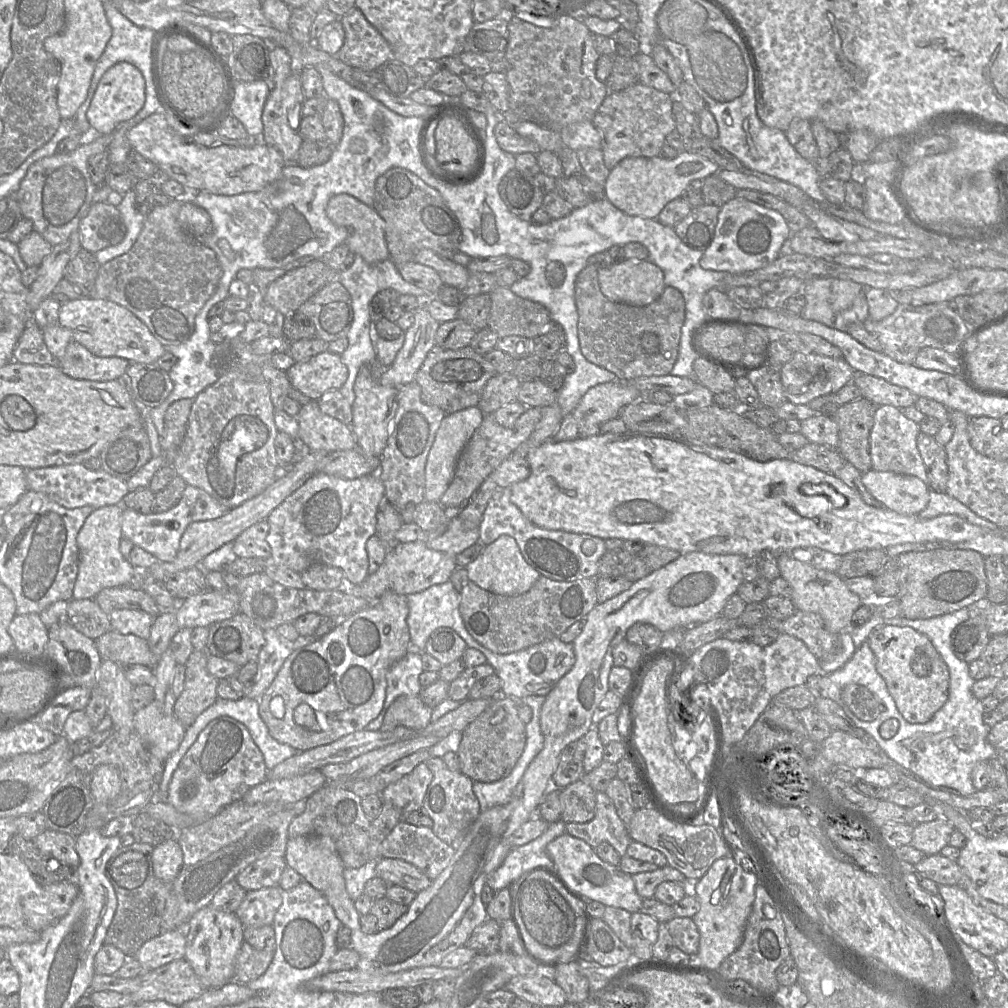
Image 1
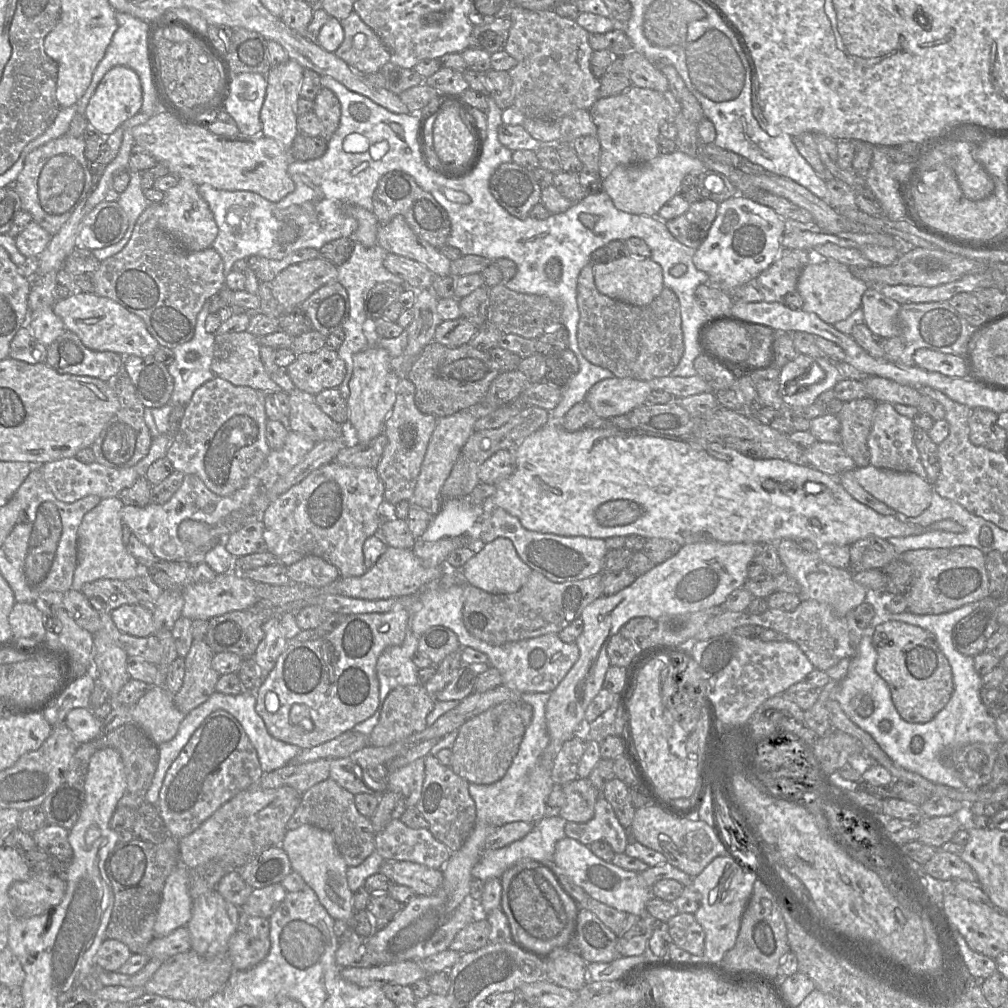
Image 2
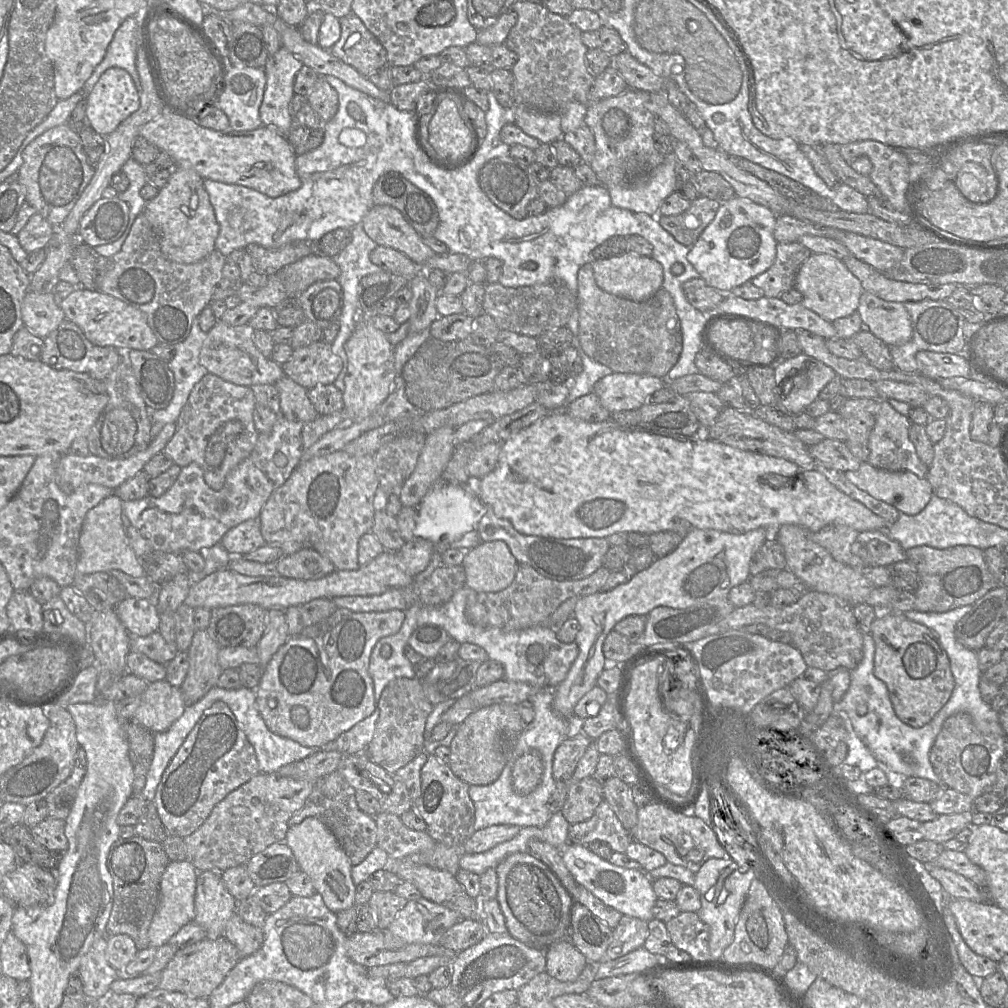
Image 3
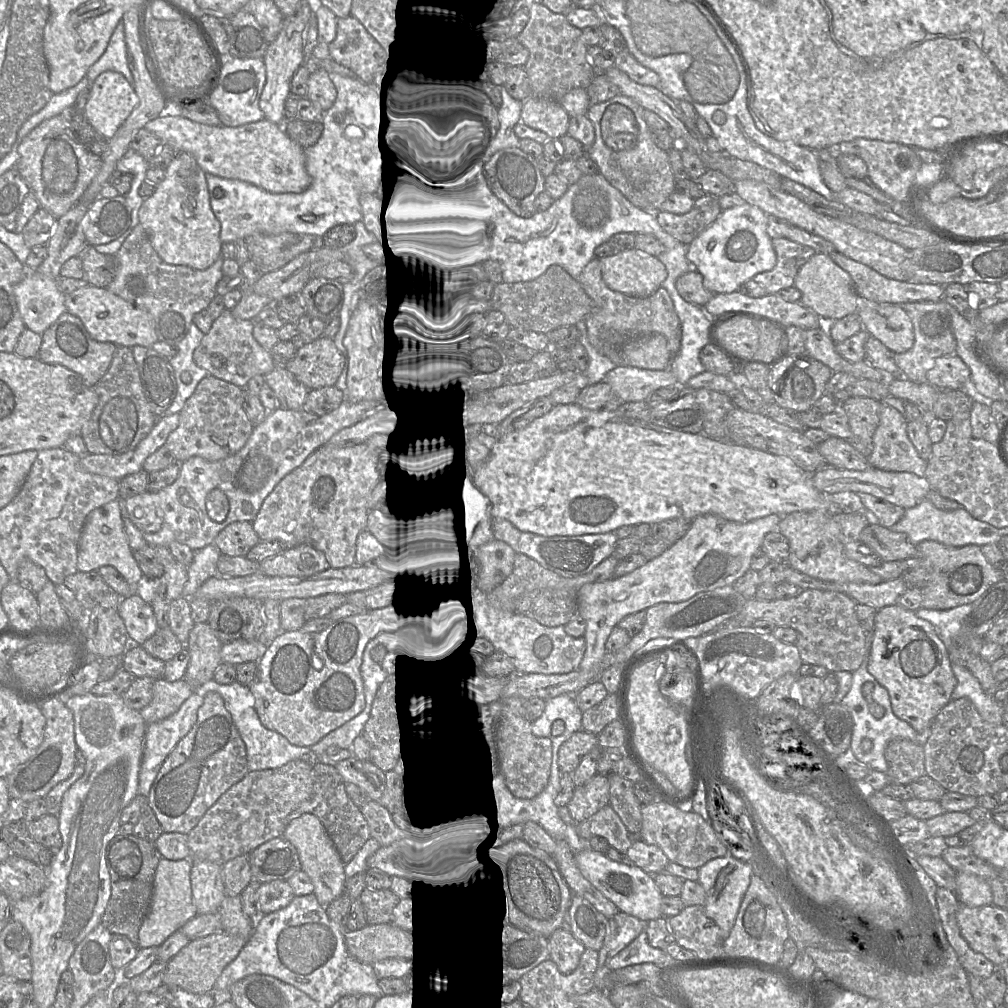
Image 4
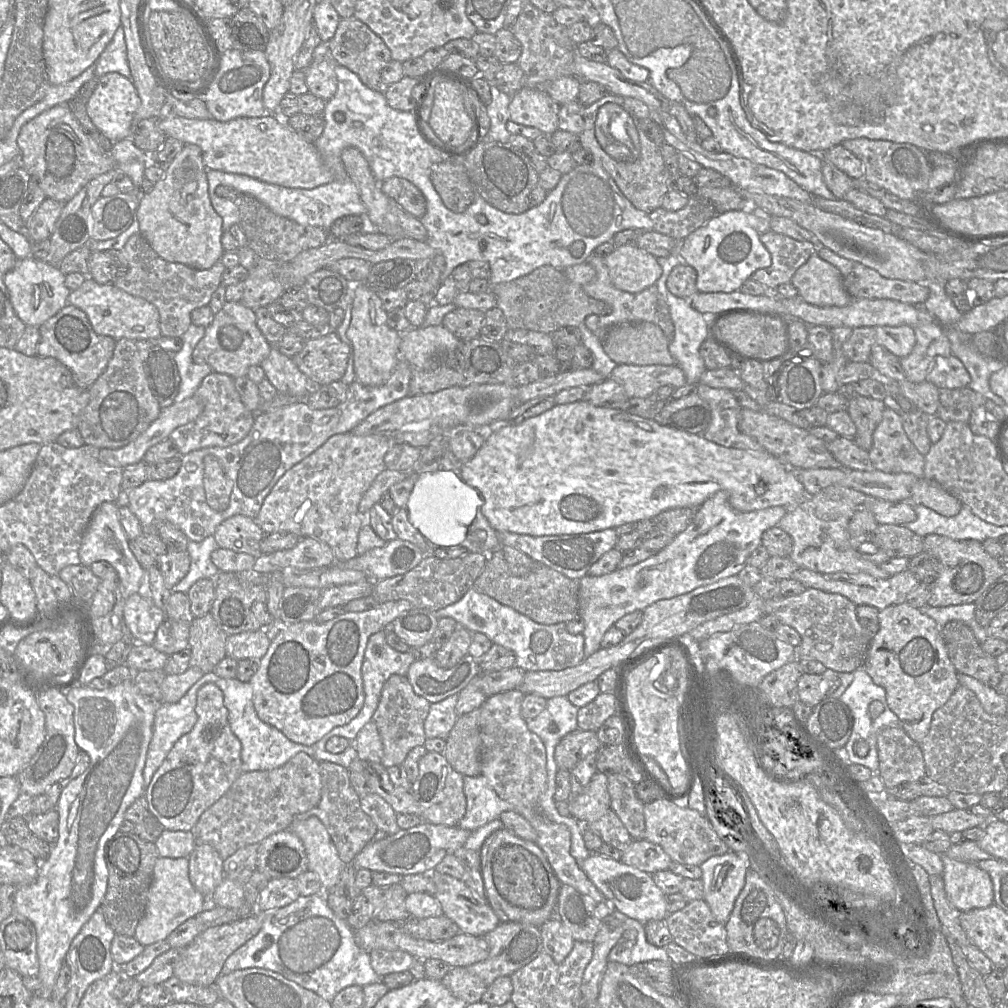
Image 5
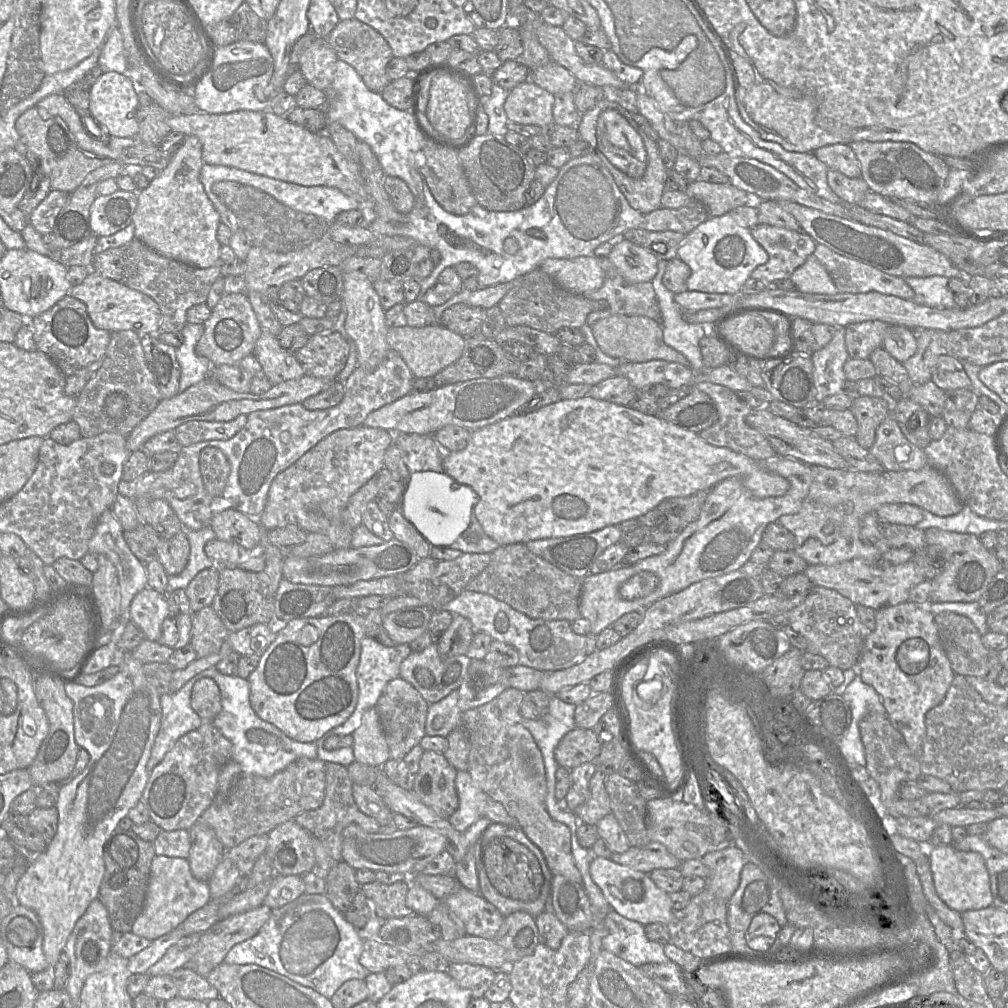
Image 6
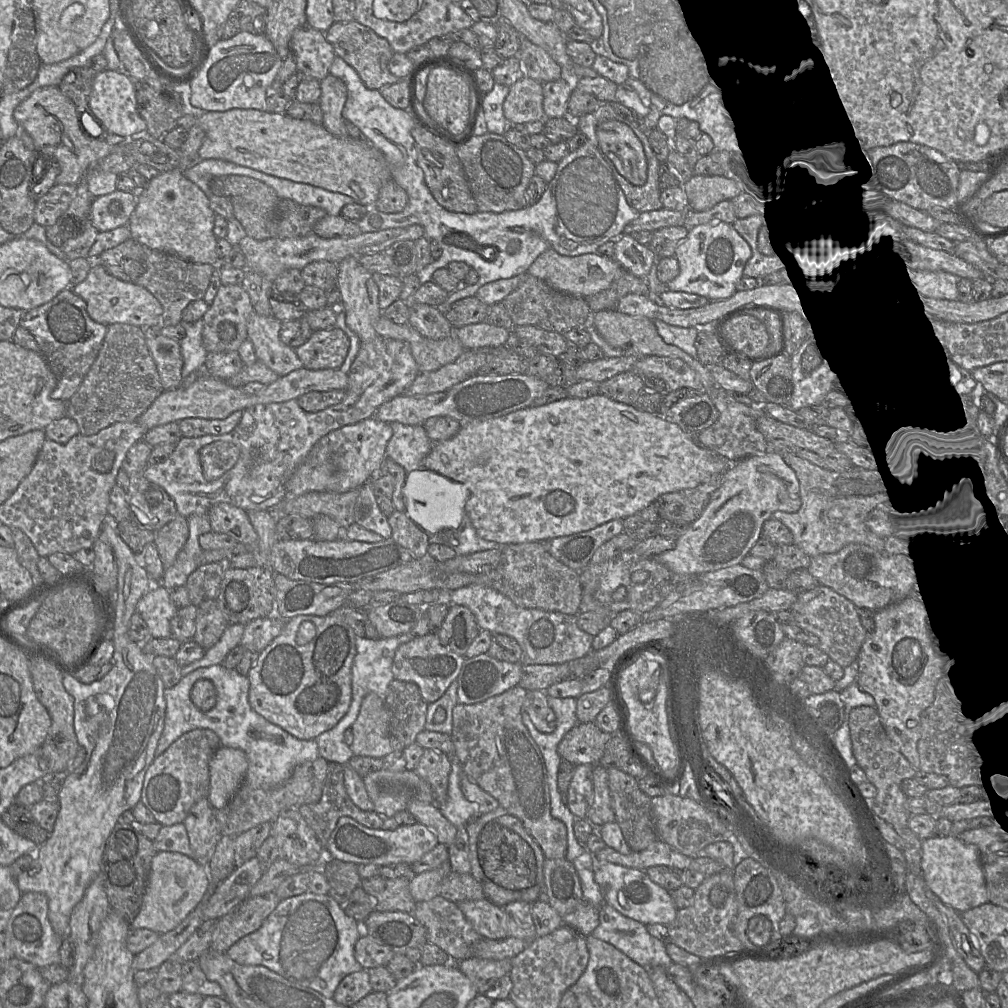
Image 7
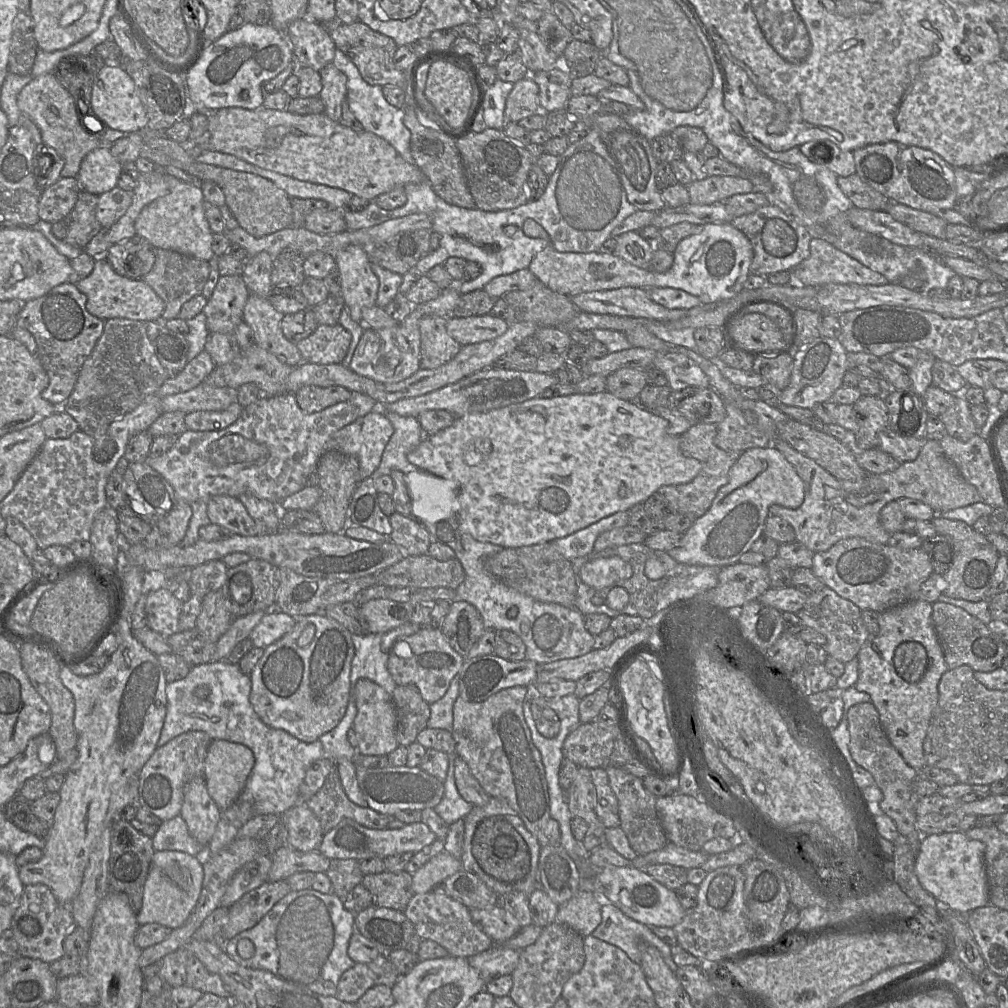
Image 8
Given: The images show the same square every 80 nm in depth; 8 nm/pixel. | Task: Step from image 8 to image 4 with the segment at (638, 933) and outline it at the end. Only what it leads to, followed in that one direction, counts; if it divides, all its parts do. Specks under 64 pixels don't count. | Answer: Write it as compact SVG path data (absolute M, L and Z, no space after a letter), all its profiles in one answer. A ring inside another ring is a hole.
M643 930L629 945L609 960L608 968L614 971L642 963L653 963L660 968L673 960L664 950L650 946L646 931Z

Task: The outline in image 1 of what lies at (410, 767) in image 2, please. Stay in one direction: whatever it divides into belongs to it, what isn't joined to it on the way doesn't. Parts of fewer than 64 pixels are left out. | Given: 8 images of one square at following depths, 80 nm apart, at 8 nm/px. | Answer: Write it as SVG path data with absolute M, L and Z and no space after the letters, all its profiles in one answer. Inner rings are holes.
M426 762L417 765L409 774L398 781L389 784L381 793L383 803L393 805L400 813L402 820L410 813L422 808L427 788L433 778L433 774Z

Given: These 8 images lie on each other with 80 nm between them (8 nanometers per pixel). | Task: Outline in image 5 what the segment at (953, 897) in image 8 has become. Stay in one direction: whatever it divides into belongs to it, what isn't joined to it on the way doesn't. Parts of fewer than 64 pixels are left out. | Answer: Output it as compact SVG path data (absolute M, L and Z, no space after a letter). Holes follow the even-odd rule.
M939 854L943 862L942 878L949 902L961 912L994 904L990 875L977 865L953 860Z

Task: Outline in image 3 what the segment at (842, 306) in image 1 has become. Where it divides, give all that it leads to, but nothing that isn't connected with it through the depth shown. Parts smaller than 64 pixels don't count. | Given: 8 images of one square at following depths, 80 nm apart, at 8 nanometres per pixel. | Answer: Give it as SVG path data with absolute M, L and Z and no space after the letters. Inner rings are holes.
M812 253L799 268L794 288L802 295L801 304L831 323L856 312L864 292L859 279L848 270L843 261L828 254L816 253Z

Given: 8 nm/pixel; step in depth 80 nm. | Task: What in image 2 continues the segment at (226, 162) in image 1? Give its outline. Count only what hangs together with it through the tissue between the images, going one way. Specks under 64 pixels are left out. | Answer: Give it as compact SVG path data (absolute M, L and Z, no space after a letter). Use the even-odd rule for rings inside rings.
M162 109L145 123L135 126L132 134L135 144L163 163L170 174L190 180L197 186L209 184L219 190L251 191L271 202L278 202L295 190L287 172L288 151L264 135L216 135L208 128L182 122Z

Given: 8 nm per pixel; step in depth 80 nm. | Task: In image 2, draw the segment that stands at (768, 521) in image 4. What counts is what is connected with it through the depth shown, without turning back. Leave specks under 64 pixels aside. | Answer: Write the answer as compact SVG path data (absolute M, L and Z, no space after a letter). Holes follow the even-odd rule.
M703 541L683 545L674 556L655 565L645 574L638 576L630 586L613 595L603 595L583 609L581 613L583 631L575 640L579 648L579 658L556 689L550 693L550 698L546 704L545 717L550 741L541 755L541 764L546 769L552 771L555 758L563 744L580 733L583 728L585 712L593 698L603 688L605 674L611 665L607 654L607 646L610 639L619 633L621 627L635 617L649 617L657 621L664 615L686 614L711 608L722 608L728 595L735 589L743 587L748 579L747 566L751 558L758 554L758 545L751 542L727 543L720 541Z

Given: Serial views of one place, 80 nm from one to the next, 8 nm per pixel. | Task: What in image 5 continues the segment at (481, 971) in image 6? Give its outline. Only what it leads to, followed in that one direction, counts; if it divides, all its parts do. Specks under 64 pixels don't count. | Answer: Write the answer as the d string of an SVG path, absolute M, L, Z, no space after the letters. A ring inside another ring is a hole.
M451 967L441 980L450 993L466 1004L479 1002L487 990L487 985L466 967Z

